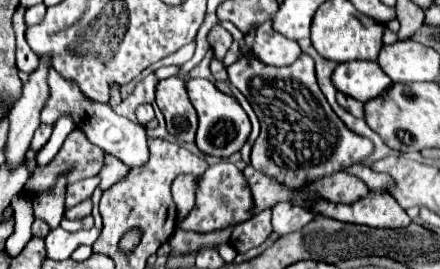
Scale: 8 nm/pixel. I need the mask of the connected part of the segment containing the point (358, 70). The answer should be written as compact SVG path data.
M352 60L338 64L332 74L332 82L336 90L360 102L376 98L392 84L392 80L384 74L384 70L380 70L378 62L366 62L366 60Z

